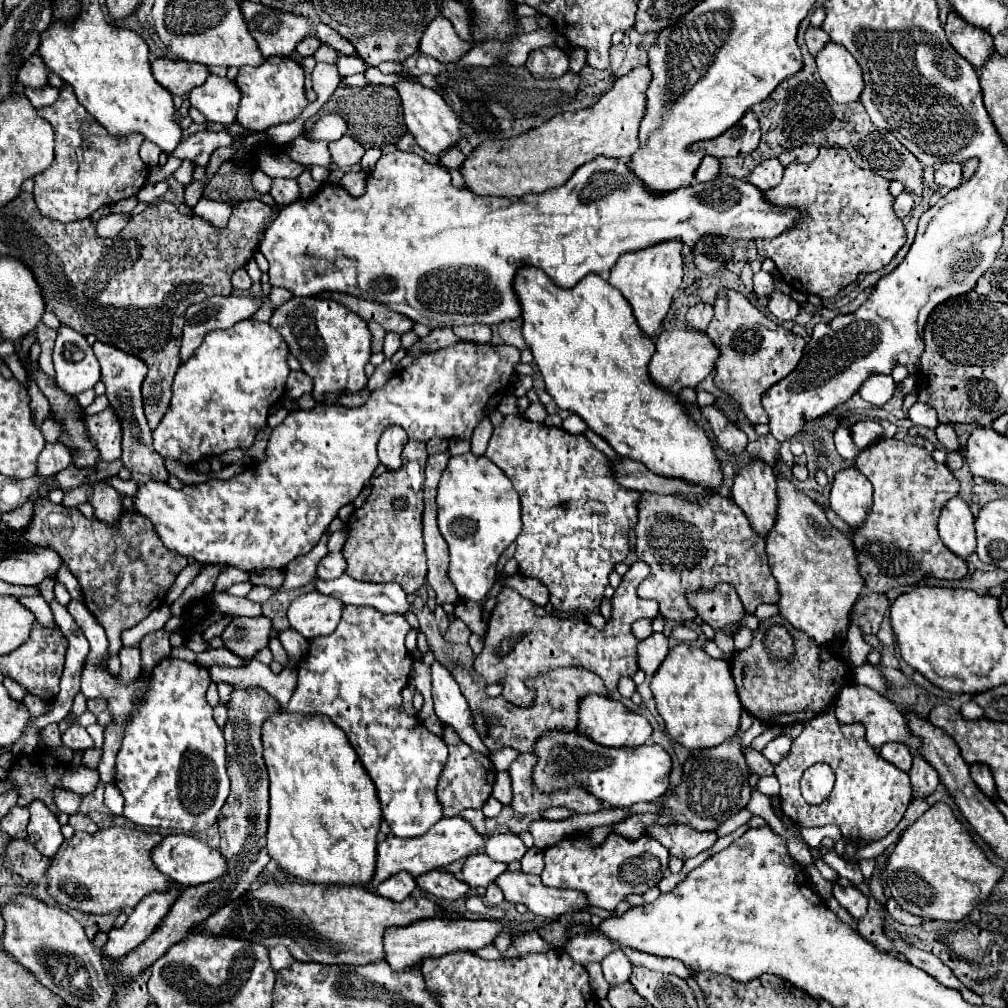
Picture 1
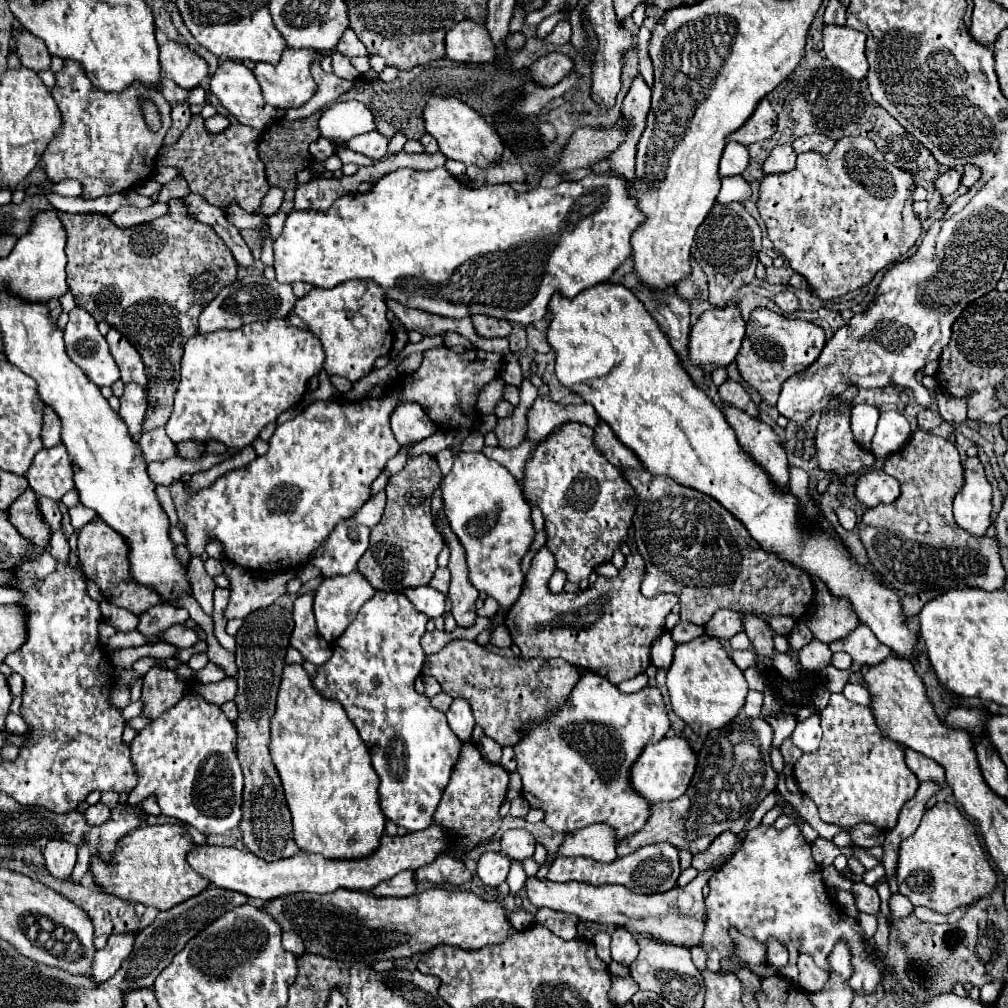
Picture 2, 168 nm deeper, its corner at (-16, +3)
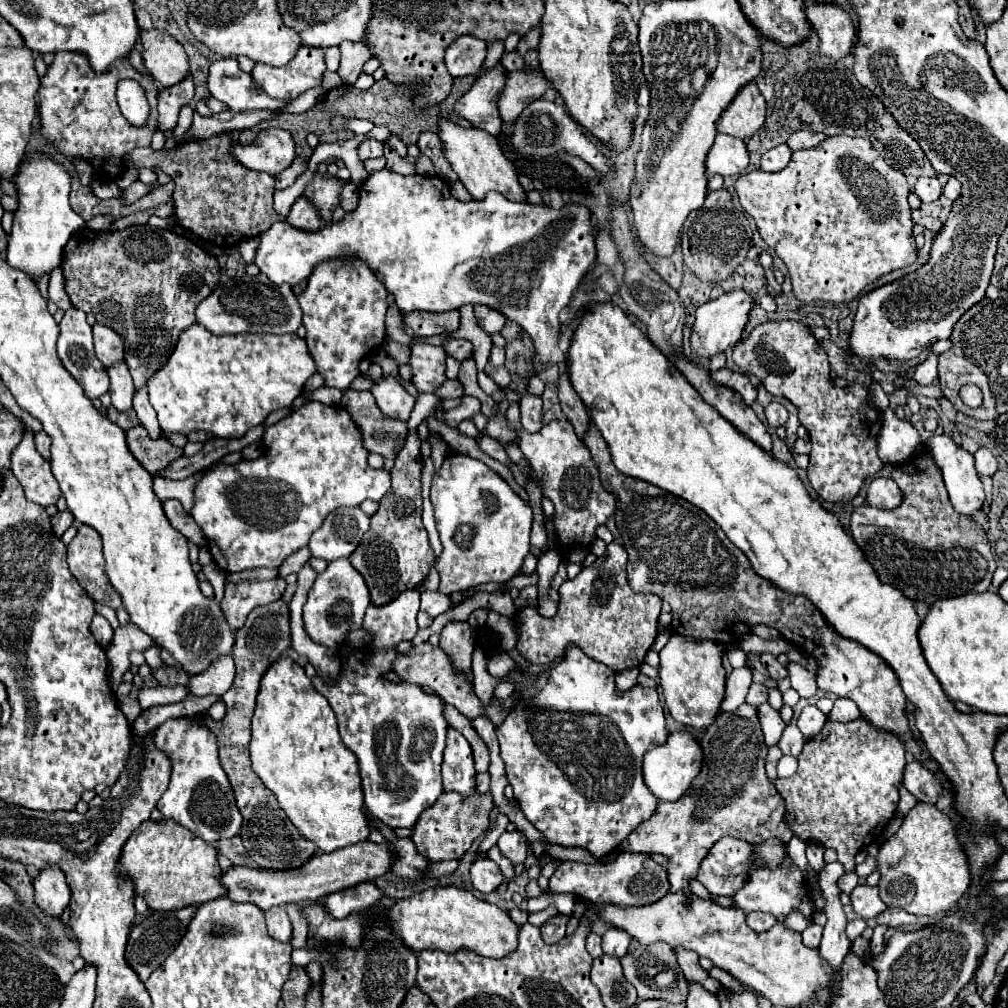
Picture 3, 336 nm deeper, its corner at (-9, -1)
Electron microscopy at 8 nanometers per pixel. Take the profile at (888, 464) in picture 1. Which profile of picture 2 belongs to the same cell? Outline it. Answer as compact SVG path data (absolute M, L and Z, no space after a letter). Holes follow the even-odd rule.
M916 430L896 454L886 458L884 472L900 482L900 496L892 504L868 508L858 524L870 564L882 580L902 594L968 586L984 590L1004 588L1006 572L996 540L964 534L954 522L952 500L964 486L964 468L950 440Z

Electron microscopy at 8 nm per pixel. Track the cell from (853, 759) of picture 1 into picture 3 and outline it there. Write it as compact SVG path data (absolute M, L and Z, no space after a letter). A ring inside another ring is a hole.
M857 718L853 722L833 722L827 720L821 732L805 742L803 752L799 754L799 768L791 778L775 780L775 788L785 800L787 812L785 822L791 832L803 842L815 840L825 848L833 848L839 854L839 862L845 866L845 872L855 870L855 854L865 846L873 844L885 824L895 816L899 804L897 786L903 778L905 768L905 744L891 732L883 728L875 728L865 718Z

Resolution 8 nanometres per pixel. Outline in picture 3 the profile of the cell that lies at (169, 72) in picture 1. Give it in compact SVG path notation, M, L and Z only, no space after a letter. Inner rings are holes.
M145 30L141 32L143 44L143 62L147 62L147 72L161 84L173 86L181 78L189 76L189 60L183 46L163 30Z

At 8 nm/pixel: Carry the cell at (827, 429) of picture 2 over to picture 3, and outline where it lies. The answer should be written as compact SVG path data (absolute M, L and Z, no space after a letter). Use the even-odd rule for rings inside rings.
M779 320L759 324L747 340L741 340L733 350L733 362L745 374L755 374L769 394L783 396L799 410L799 422L807 428L811 440L807 478L813 490L825 502L849 502L859 494L859 488L867 478L873 478L885 464L877 454L877 436L881 430L881 410L871 404L869 388L855 382L847 388L837 388L829 376L829 360L825 350L817 344L811 328L797 320Z

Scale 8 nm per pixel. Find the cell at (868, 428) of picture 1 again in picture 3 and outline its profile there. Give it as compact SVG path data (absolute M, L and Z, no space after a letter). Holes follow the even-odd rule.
M883 412L883 428L879 434L879 458L885 464L903 464L923 450L925 442L907 420L897 420L895 412Z

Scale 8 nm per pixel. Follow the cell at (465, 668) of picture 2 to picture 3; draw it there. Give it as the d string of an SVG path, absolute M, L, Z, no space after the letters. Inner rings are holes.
M423 642L419 646L411 646L411 650L407 654L397 654L397 658L391 662L391 670L405 682L431 688L437 696L441 696L447 704L455 706L463 716L467 716L471 720L477 718L479 714L487 714L495 722L495 726L499 726L503 722L503 718L509 714L501 706L497 706L495 700L491 700L489 708L483 708L479 698L473 692L473 684L463 674L457 674L453 670L453 666L449 666L449 658L445 656L445 652L441 652L437 646L431 646L429 642Z

